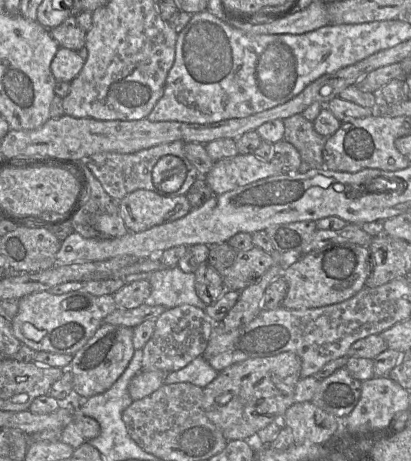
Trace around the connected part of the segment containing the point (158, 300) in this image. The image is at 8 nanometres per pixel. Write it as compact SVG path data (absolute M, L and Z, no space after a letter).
M177 266L154 272L137 273L124 279L126 281L144 279L150 282L151 293L144 302L146 305L161 305L168 309L188 304L204 311L207 307L196 293L195 274L183 272Z

